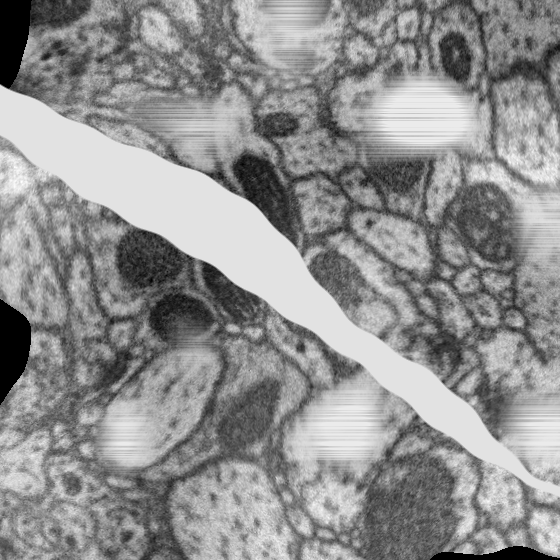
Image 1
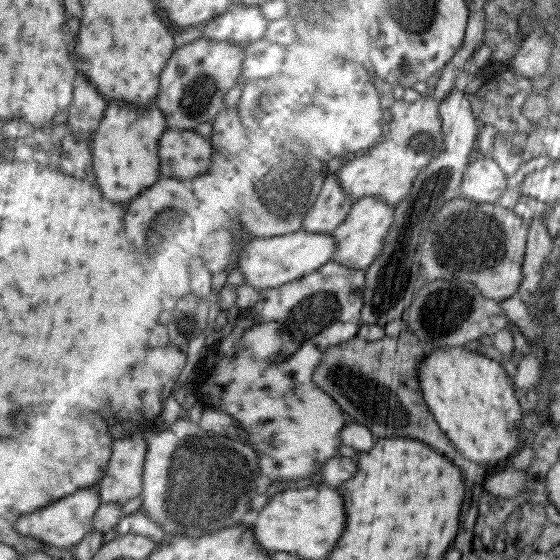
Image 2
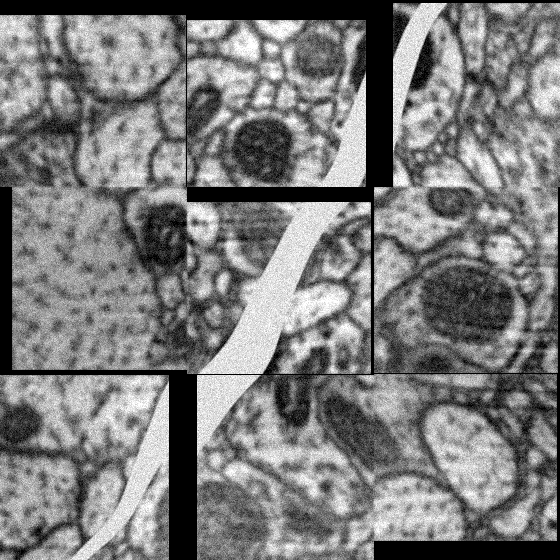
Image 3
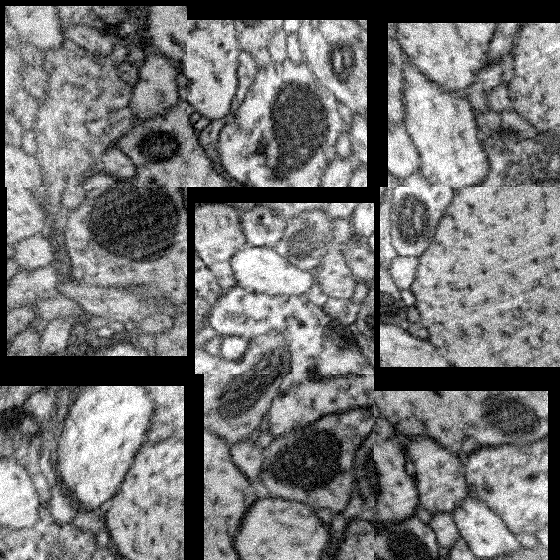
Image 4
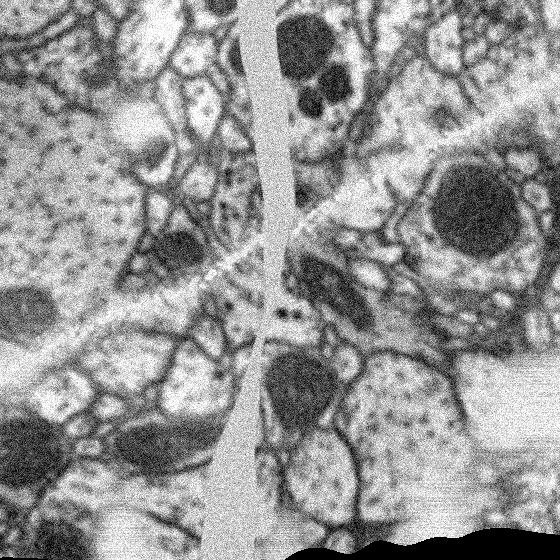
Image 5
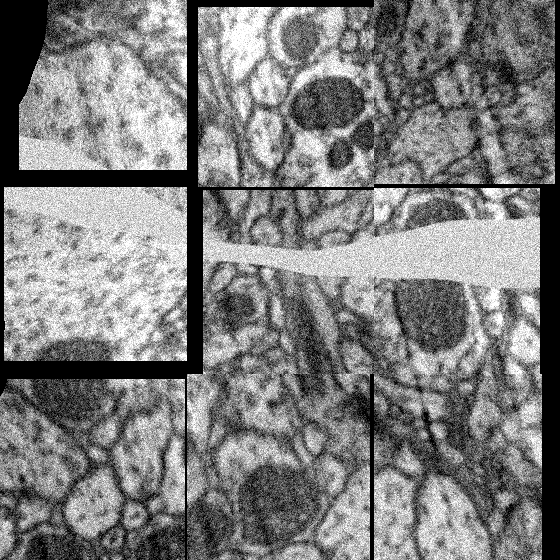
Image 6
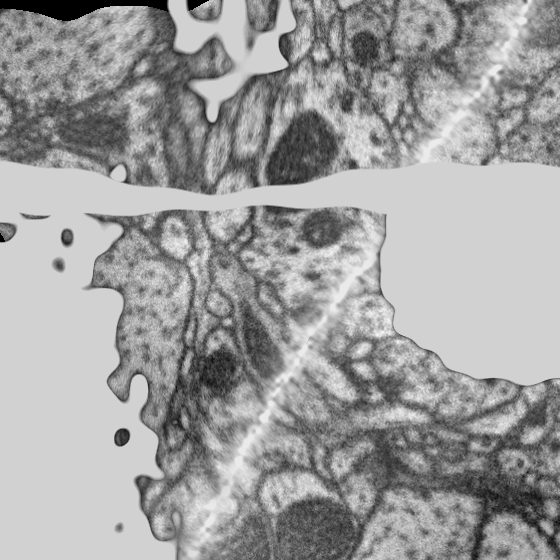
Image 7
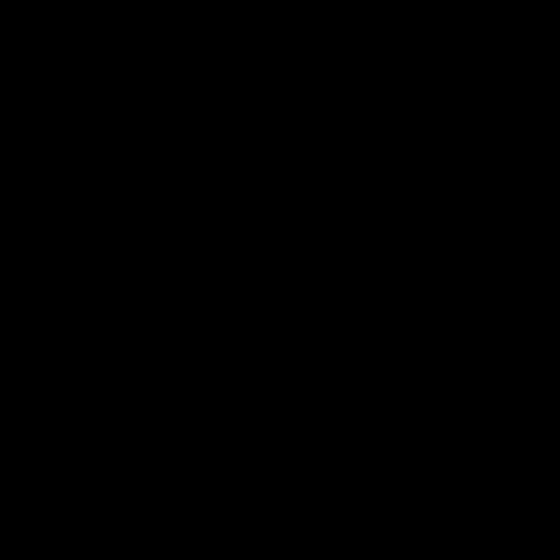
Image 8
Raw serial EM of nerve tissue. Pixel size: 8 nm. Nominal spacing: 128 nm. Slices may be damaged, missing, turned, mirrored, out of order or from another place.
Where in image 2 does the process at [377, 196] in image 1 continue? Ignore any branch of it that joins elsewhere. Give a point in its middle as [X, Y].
[329, 210]

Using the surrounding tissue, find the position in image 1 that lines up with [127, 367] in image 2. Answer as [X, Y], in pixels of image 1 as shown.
[543, 353]

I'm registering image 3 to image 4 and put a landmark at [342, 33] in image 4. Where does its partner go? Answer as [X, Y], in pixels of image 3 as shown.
[209, 66]

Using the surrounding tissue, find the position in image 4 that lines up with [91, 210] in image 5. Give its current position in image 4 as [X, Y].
[458, 273]

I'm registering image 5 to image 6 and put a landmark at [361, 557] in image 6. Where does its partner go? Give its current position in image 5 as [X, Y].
[390, 446]

